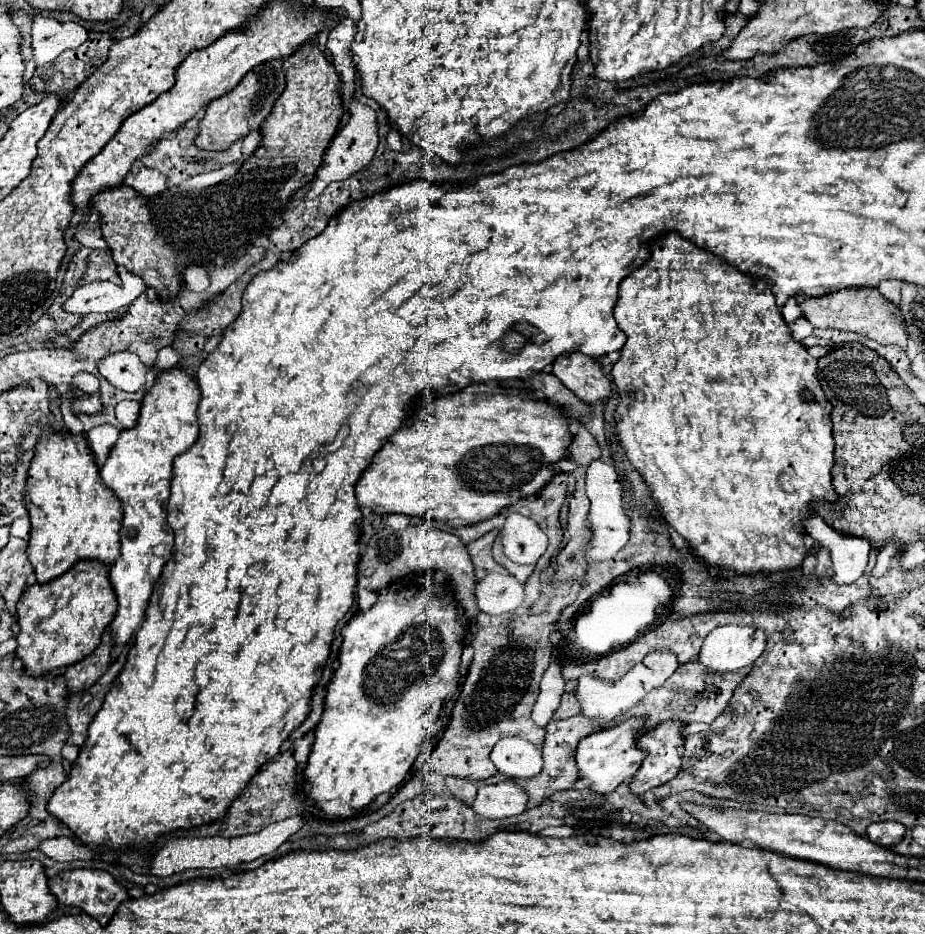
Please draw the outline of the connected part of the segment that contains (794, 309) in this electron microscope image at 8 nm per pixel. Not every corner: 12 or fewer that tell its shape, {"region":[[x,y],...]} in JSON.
{"region":[[789,298],[781,308],[787,324],[801,318],[797,298]]}

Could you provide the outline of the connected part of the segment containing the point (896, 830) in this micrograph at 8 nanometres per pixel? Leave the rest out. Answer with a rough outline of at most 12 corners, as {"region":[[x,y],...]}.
{"region":[[875,822],[867,838],[891,848],[905,836],[899,822]]}

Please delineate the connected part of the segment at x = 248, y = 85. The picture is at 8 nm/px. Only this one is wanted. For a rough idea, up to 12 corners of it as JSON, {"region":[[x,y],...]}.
{"region":[[281,60],[209,102],[197,146],[227,150],[259,128],[285,88]]}

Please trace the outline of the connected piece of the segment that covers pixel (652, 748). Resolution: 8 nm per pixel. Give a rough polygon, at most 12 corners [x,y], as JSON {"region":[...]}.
{"region":[[669,720],[639,738],[649,750],[629,782],[643,794],[677,776],[683,722]]}

